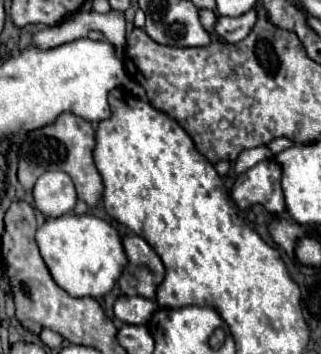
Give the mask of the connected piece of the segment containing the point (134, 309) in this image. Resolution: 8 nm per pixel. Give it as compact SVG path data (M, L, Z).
M120 296L114 304L114 314L118 320L128 324L146 324L156 308L156 302L150 298Z

